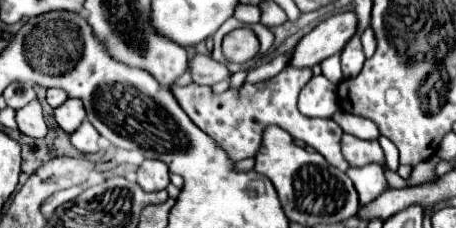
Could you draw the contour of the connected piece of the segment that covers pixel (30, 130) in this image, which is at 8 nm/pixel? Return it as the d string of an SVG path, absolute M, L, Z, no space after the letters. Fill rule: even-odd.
M33 99L33 103L27 103L23 109L17 111L17 125L19 125L19 131L29 137L47 135L47 125L45 125L45 119L41 113L39 99Z

